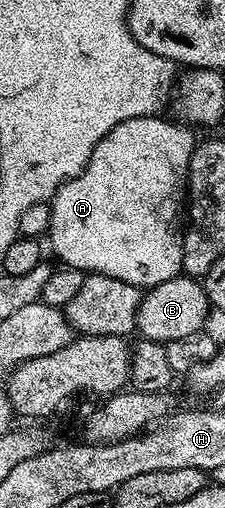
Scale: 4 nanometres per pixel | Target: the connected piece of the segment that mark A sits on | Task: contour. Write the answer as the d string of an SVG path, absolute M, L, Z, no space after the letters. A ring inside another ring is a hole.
M162 115L129 118L93 150L85 170L73 180L65 180L49 203L51 206L51 248L68 268L79 268L84 274L98 274L129 282L141 290L169 282L183 272L183 237L179 207L184 207L187 167L197 143L192 129L180 126Z

